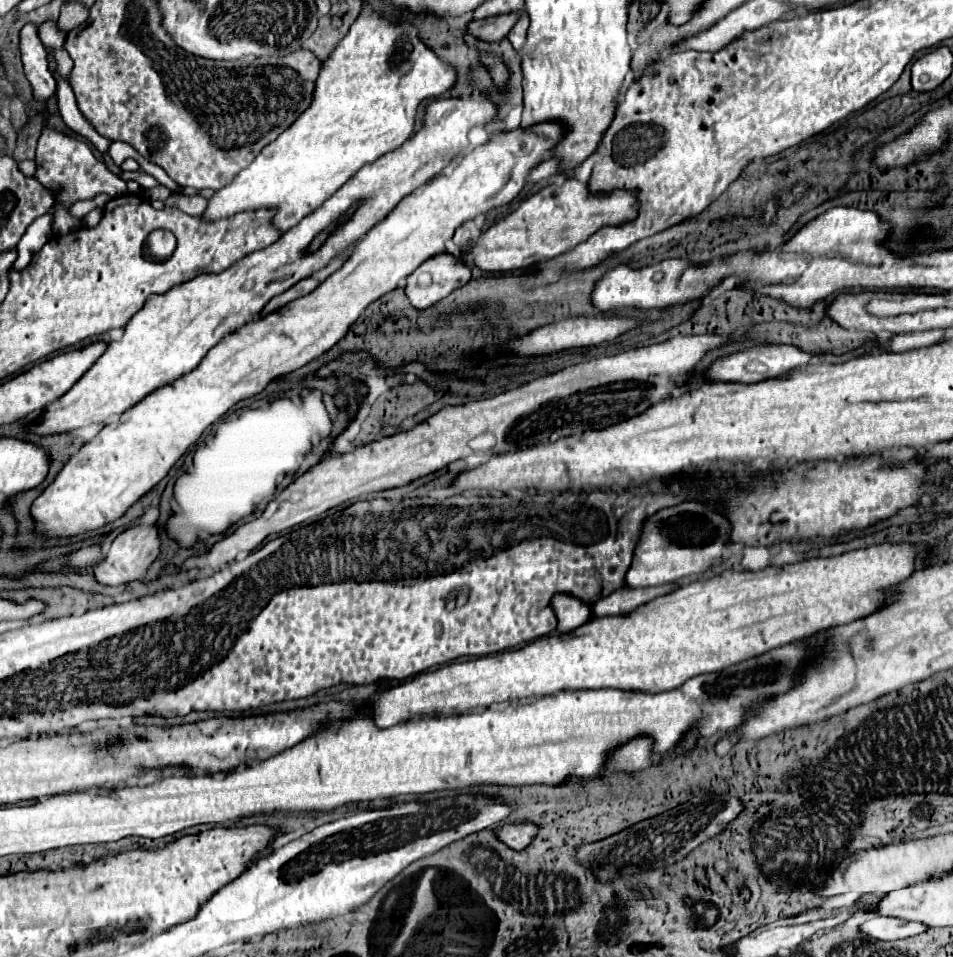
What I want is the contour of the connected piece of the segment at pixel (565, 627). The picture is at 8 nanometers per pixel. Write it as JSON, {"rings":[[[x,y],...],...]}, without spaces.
{"rings":[[[556,593],[550,601],[550,607],[558,619],[558,631],[568,633],[584,625],[592,617],[592,605],[580,601],[580,597],[568,593]]]}

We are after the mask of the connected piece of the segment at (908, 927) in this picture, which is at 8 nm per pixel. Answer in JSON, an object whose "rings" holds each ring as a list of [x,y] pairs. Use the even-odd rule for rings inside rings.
{"rings":[[[874,915],[870,921],[860,925],[860,933],[868,935],[872,939],[880,939],[880,941],[896,941],[896,939],[912,937],[926,929],[928,927],[922,923],[904,921],[904,919],[896,919],[896,917],[882,917],[882,915]]]}

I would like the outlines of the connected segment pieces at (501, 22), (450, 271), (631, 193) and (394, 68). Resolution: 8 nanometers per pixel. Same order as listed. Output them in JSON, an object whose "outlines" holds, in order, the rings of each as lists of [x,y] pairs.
{"outlines":[[[[512,13],[490,17],[480,25],[476,37],[478,37],[478,41],[500,41],[508,35],[508,31],[512,29],[514,23],[516,23],[516,15],[512,15]]],[[[440,253],[424,261],[406,279],[406,295],[416,309],[426,309],[470,279],[470,267],[460,255]]],[[[574,177],[558,179],[552,185],[534,193],[532,197],[524,199],[516,211],[512,211],[506,217],[502,217],[500,221],[496,221],[486,233],[480,235],[480,239],[474,245],[466,247],[464,251],[472,253],[472,257],[466,259],[466,263],[468,265],[474,263],[482,271],[504,271],[504,273],[508,273],[508,271],[516,271],[520,267],[528,267],[532,263],[540,263],[540,261],[560,257],[562,253],[572,251],[576,245],[584,243],[598,229],[602,229],[606,225],[622,225],[624,221],[632,221],[640,211],[638,193],[640,193],[638,189],[614,189],[614,191],[608,191],[608,193],[592,193],[588,183],[582,183]]],[[[364,5],[346,37],[336,45],[332,55],[322,61],[308,111],[304,111],[304,115],[300,115],[300,119],[296,119],[296,123],[292,123],[292,127],[288,127],[288,131],[284,131],[276,141],[268,143],[268,147],[264,147],[264,151],[260,151],[260,155],[256,155],[256,159],[232,179],[232,183],[214,191],[200,219],[218,221],[244,211],[268,209],[274,211],[272,227],[278,231],[294,227],[304,215],[312,213],[322,201],[340,189],[362,165],[398,149],[414,133],[414,113],[418,103],[422,99],[440,97],[454,85],[454,81],[454,69],[440,61],[420,41],[412,19],[390,23],[382,19],[378,11]]]]}

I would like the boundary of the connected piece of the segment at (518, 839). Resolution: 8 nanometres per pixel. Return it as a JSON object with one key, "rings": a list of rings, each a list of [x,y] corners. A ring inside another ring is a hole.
{"rings":[[[524,823],[524,825],[504,825],[504,827],[498,829],[498,835],[508,847],[520,851],[532,841],[532,837],[536,835],[536,827],[528,825],[528,823]]]}

